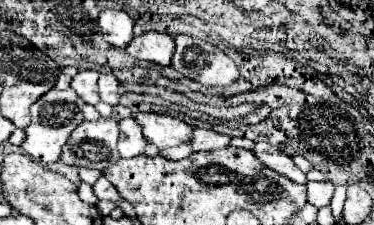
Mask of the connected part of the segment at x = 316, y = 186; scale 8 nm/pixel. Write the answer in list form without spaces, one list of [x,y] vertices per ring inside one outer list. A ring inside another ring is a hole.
[[[308,182],[306,188],[308,188],[308,202],[312,206],[322,208],[330,204],[330,198],[334,194],[334,186],[330,182]]]

